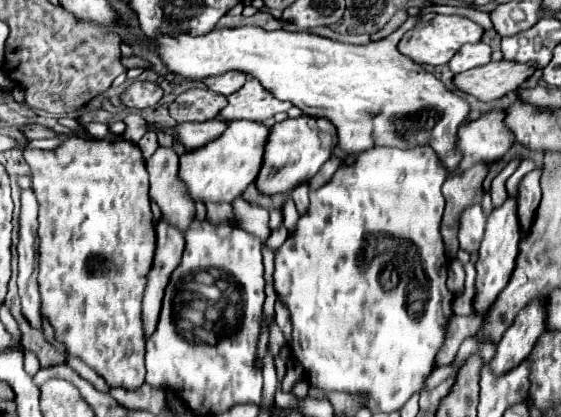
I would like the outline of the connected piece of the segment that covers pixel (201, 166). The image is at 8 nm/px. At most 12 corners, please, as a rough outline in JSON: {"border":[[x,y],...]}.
{"border":[[238,119],[180,157],[194,201],[256,181],[270,127]]}

